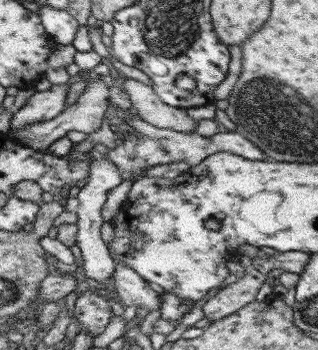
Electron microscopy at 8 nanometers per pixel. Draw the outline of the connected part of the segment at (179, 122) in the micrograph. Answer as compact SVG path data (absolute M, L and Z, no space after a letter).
M124 78L122 88L130 99L131 107L134 108L144 123L158 129L171 129L183 133L195 131L197 120L189 118L185 108L173 107L163 103L159 96L146 84Z

